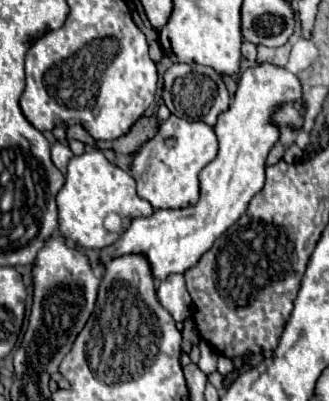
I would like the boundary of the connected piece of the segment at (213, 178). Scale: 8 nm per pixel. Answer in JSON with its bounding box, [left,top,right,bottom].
[100,63,302,281]

